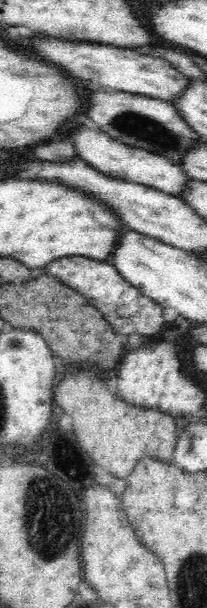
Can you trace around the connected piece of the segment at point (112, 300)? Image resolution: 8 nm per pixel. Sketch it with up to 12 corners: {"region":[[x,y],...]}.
{"region":[[67,256],[40,271],[86,297],[115,333],[146,339],[162,307],[109,261]]}

